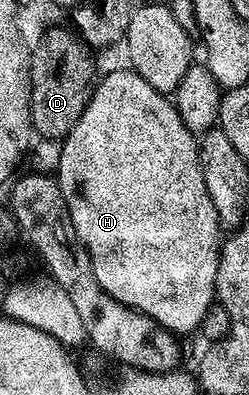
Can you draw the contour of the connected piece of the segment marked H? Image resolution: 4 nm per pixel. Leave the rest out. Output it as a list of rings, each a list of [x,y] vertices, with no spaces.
[[[129,67],[114,69],[106,78],[99,80],[94,86],[94,94],[80,119],[72,127],[72,131],[61,142],[60,163],[56,170],[56,180],[64,195],[64,203],[70,212],[72,223],[76,227],[76,235],[92,259],[92,271],[96,271],[96,283],[104,287],[112,299],[124,303],[128,308],[150,317],[155,324],[174,335],[194,333],[198,324],[204,319],[204,311],[215,304],[216,271],[218,270],[218,254],[220,252],[220,222],[216,215],[216,207],[212,207],[212,199],[208,196],[208,187],[204,183],[204,171],[198,158],[199,138],[184,127],[184,119],[176,111],[173,100],[167,94],[156,91],[140,75]]]

